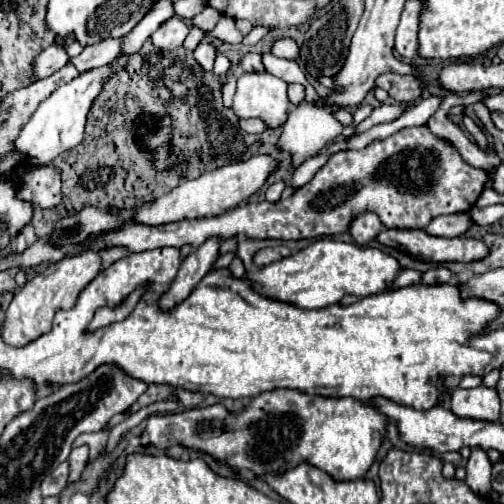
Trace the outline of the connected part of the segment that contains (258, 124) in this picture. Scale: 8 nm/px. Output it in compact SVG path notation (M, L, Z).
M248 118L248 120L240 120L240 128L246 130L248 134L260 134L266 130L266 122L260 118Z

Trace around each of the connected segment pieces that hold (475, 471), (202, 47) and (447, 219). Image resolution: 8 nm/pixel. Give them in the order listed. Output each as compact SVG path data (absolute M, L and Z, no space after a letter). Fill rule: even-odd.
M472 448L472 456L466 464L466 478L464 482L476 496L488 496L492 486L490 486L490 474L492 474L492 464L486 456L484 450Z
M200 42L194 50L194 58L204 66L204 70L212 70L214 58L216 58L216 48L210 42Z
M456 212L456 214L446 214L446 216L434 218L426 230L428 230L428 234L454 238L454 236L462 236L472 224L474 222L470 220L470 212Z

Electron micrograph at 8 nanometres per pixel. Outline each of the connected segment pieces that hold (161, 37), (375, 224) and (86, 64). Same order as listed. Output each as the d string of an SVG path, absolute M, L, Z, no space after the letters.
M172 16L164 24L160 24L160 28L152 34L152 42L154 42L154 46L158 46L162 50L174 50L174 48L182 46L188 32L190 32L190 28L184 24L184 20L180 16Z
M362 212L356 214L350 222L350 234L356 240L356 244L368 244L376 238L376 234L382 230L382 222L374 212Z
M106 38L102 42L96 42L96 44L86 46L84 52L80 56L76 56L76 58L70 58L70 62L80 72L88 72L92 68L106 66L106 64L114 62L120 56L122 44L124 44L124 38Z

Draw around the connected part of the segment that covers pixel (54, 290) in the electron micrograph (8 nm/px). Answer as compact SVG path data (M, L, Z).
M84 248L82 252L66 254L62 260L52 262L46 266L40 274L36 274L30 282L26 282L16 294L14 300L10 302L6 310L6 322L4 322L4 332L2 338L10 346L24 346L38 338L40 334L46 334L52 326L54 312L58 308L68 310L76 304L76 298L80 290L102 270L102 258L98 248Z

